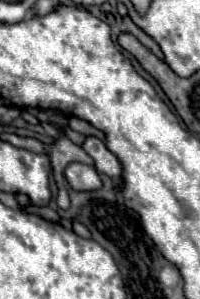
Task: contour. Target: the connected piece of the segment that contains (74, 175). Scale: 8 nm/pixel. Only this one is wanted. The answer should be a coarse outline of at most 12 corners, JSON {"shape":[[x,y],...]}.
{"shape":[[69,163],[65,177],[73,191],[103,187],[95,167]]}

